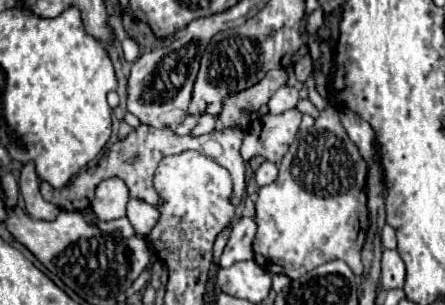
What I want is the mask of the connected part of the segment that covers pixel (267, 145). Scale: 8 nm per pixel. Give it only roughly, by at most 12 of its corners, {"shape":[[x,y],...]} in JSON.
{"shape":[[300,112],[260,116],[242,142],[248,162],[278,164],[296,138]]}

